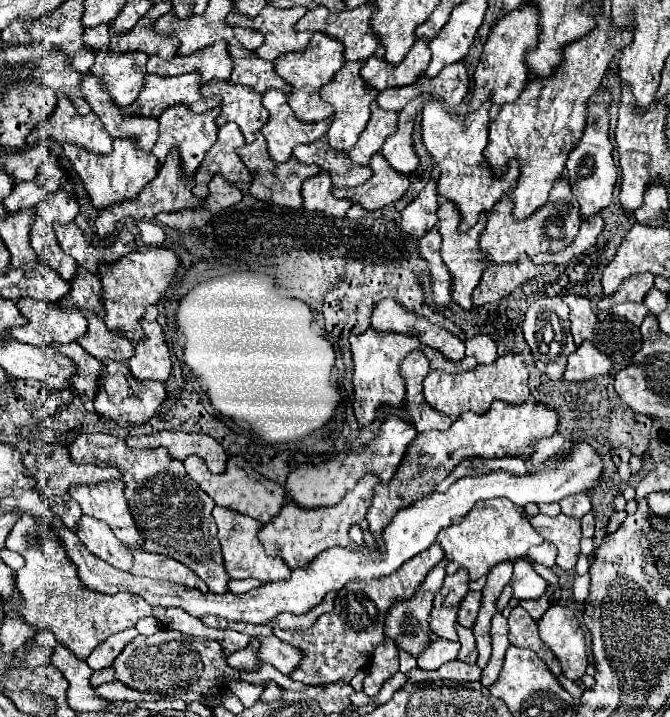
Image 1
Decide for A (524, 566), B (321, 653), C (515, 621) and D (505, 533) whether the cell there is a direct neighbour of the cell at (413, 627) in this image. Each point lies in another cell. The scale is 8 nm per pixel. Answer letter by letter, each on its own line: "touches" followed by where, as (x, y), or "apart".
A: apart
B: touches (408, 598)
C: apart
D: touches (445, 565)

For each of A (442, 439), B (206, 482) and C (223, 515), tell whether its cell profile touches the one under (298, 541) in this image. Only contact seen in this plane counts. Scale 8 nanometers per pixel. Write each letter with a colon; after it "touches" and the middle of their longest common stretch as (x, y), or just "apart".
A: touches (367, 519)
B: touches (276, 514)
C: touches (268, 554)

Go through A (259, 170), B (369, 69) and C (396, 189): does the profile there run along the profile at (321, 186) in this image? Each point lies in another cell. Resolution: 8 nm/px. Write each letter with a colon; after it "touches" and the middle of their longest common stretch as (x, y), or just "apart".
A: touches (301, 187)
B: apart
C: touches (340, 198)

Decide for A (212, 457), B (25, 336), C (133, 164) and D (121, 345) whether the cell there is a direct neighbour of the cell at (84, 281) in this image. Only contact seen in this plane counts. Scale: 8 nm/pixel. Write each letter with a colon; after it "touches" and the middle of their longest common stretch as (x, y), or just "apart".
A: apart
B: touches (71, 307)
C: apart
D: touches (92, 311)

